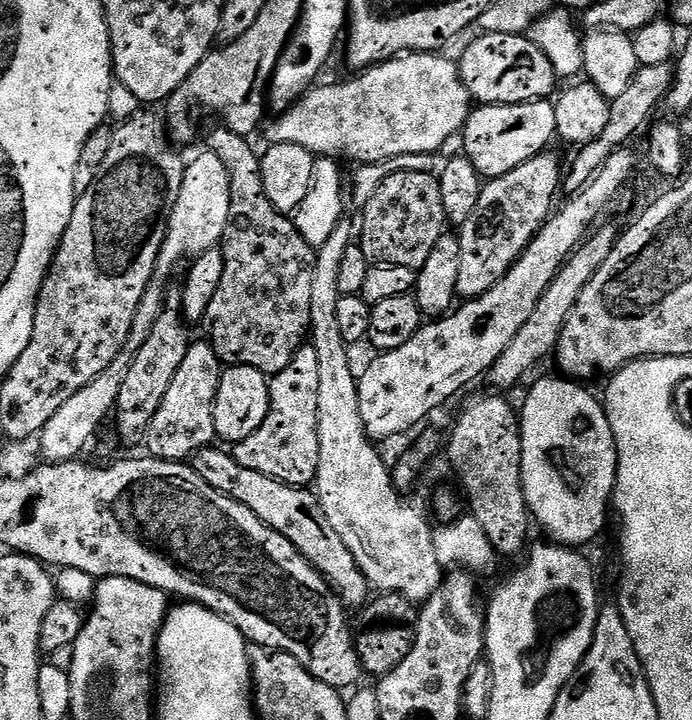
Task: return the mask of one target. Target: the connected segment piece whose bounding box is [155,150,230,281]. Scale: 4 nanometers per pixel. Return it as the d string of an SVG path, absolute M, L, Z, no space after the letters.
M207 150L201 152L201 156L187 161L182 190L178 190L174 210L168 213L168 229L156 263L157 281L166 279L183 260L188 262L201 256L206 250L217 247L224 239L226 218L230 218L230 178L218 154Z

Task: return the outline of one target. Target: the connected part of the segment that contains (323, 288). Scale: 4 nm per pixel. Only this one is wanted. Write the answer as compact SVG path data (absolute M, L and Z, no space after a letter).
M351 219L341 220L340 225L326 238L321 248L316 249L314 282L310 293L310 347L318 354L318 474L314 481L314 491L320 498L322 510L326 510L326 519L338 538L346 542L350 554L358 562L360 572L368 579L369 585L381 593L397 592L413 602L426 602L438 590L442 579L442 569L438 554L434 550L434 528L412 504L403 500L401 489L392 481L389 465L384 465L375 443L369 440L362 414L358 406L358 372L352 369L352 360L348 357L350 345L342 338L338 330L338 302L341 295L338 290L338 273L346 250L354 242L354 224Z

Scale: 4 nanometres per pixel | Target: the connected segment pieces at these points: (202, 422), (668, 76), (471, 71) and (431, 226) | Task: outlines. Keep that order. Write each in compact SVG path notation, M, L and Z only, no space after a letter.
M200 338L197 344L196 341L189 343L186 359L178 366L178 374L174 374L174 382L170 382L170 390L166 390L166 398L162 398L162 406L158 406L158 414L154 414L150 422L146 441L149 457L188 462L216 440L212 415L221 371L218 354L207 339Z
M671 63L659 64L658 66L640 66L637 72L633 76L633 80L630 82L628 87L621 95L611 101L610 120L606 125L606 130L603 130L602 134L598 135L598 138L594 141L590 141L589 144L583 145L579 149L580 152L572 160L572 169L567 169L566 175L563 177L562 184L565 189L569 188L569 193L576 194L580 192L581 189L587 187L596 175L606 166L607 159L614 154L617 148L625 147L644 127L647 129L649 127L648 119L656 112L656 107L663 105L665 103L667 94L672 88L672 83L676 80L676 70Z
M485 32L478 36L477 40L465 50L464 57L459 57L458 60L462 82L477 105L525 104L531 100L548 100L551 97L550 94L558 83L555 68L551 65L550 58L527 35Z
M401 170L398 174L390 174L374 190L374 194L363 201L364 217L358 220L358 243L362 254L366 254L369 265L385 264L386 266L406 266L419 270L430 258L430 250L438 246L438 238L446 235L446 221L442 206L442 190L440 181L428 172L408 172Z

